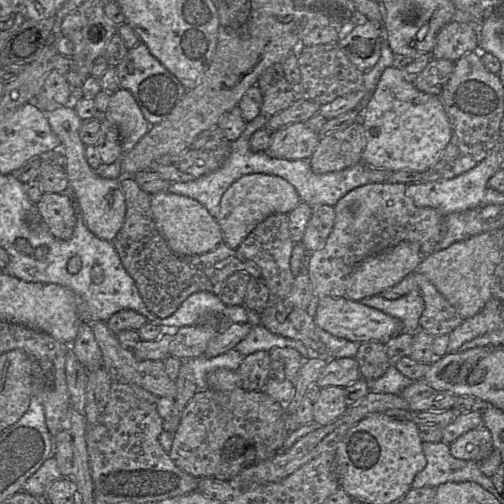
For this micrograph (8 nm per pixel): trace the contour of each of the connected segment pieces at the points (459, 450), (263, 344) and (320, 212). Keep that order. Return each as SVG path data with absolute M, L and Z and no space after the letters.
M485 425L469 430L449 445L457 459L481 462L493 451L492 434Z
M261 323L252 325L250 333L237 343L233 349L243 356L247 356L258 351L269 352L274 348L284 347L295 349L304 359L310 358L310 353L313 353L302 342L273 334Z
M321 205L313 208L301 244L308 253L321 249L331 233L335 221L334 207Z

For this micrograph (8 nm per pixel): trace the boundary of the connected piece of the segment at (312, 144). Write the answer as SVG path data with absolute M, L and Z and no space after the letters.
M297 122L289 124L272 132L268 148L264 151L271 157L288 160L306 159L312 156L321 135L309 129L305 123Z

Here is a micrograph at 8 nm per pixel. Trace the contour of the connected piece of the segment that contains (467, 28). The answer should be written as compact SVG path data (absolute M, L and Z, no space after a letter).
M453 20L438 33L432 51L434 59L456 62L464 55L477 52L478 28L473 24Z

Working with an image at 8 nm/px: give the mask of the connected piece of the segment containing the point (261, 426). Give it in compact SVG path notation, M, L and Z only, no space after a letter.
M241 387L230 391L198 390L181 412L168 454L177 467L194 477L218 477L222 450L229 438L240 436L253 442L256 461L261 462L272 458L283 449L288 433L284 423L284 404L275 401L263 391L248 391Z

